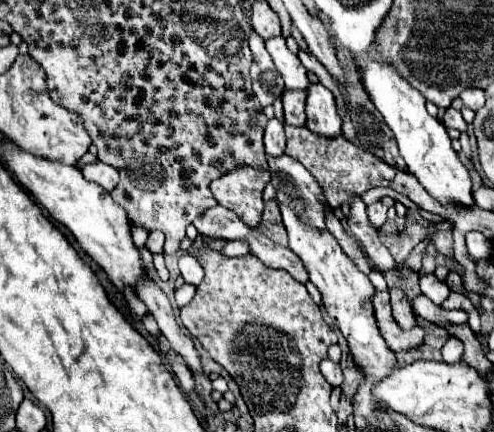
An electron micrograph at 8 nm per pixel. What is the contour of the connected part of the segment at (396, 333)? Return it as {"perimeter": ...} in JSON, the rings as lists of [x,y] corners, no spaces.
{"perimeter":[[[375,293],[373,297],[373,305],[375,305],[375,317],[381,329],[381,335],[385,335],[385,341],[389,343],[389,347],[395,353],[405,353],[405,351],[413,351],[417,347],[423,345],[423,337],[425,331],[421,327],[413,327],[413,331],[403,331],[397,321],[391,315],[389,309],[389,293]]]}

